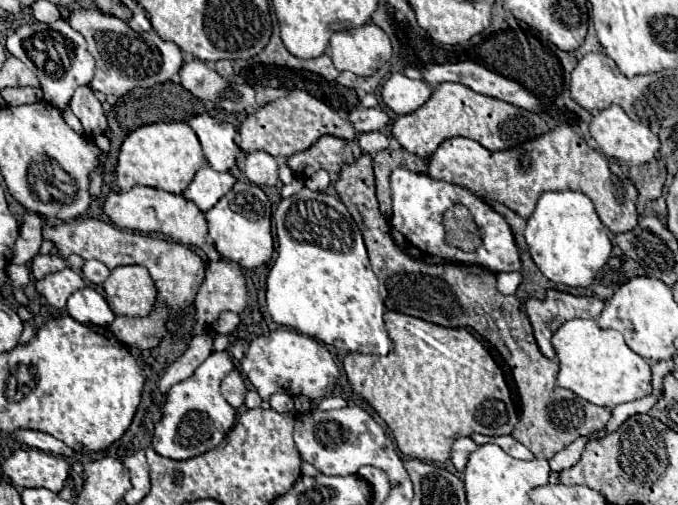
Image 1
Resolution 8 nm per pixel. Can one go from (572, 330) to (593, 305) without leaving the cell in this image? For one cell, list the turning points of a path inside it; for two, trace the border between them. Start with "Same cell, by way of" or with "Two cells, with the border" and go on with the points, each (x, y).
Two cells, with the border (558, 362), (557, 352), (551, 343), (551, 339), (557, 332), (557, 329), (571, 319), (596, 319)

